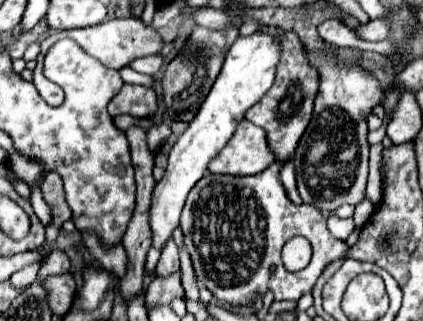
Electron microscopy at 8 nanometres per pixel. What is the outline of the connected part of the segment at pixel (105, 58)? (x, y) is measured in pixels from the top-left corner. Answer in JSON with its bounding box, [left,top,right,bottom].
[33,18,163,86]

